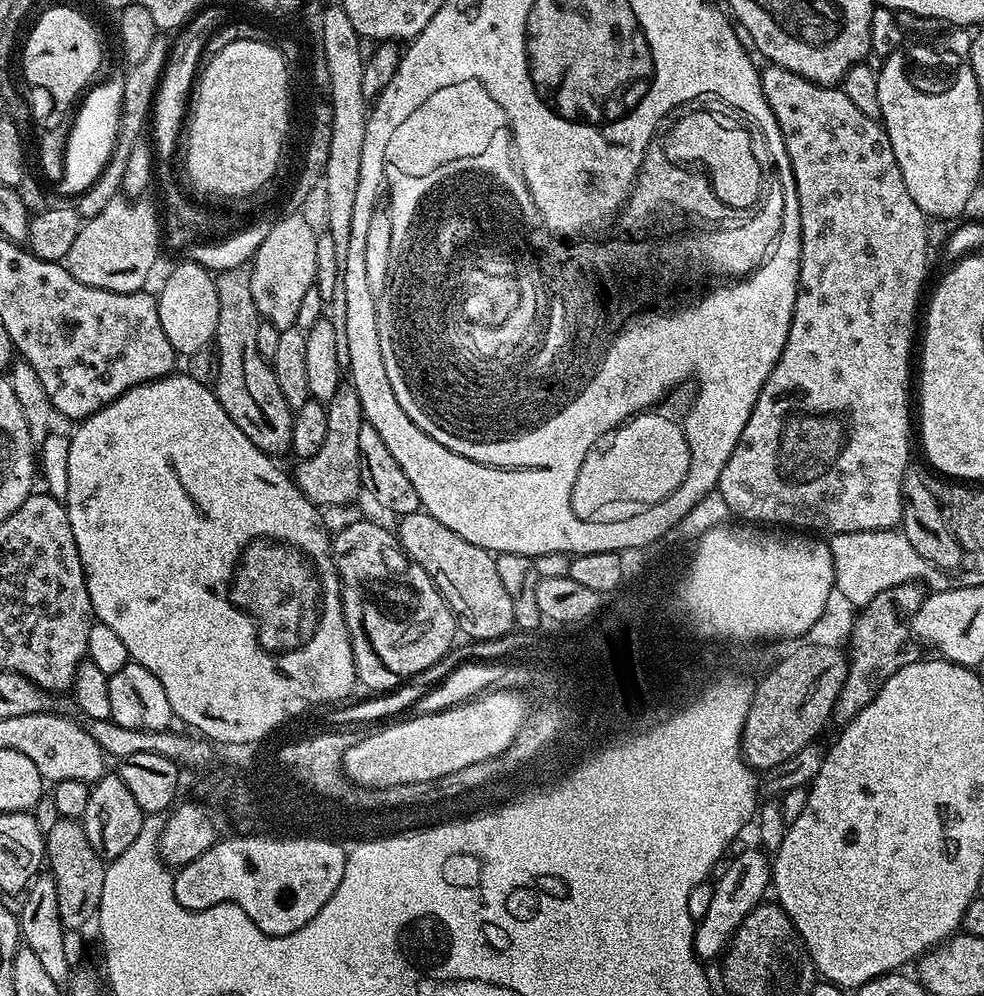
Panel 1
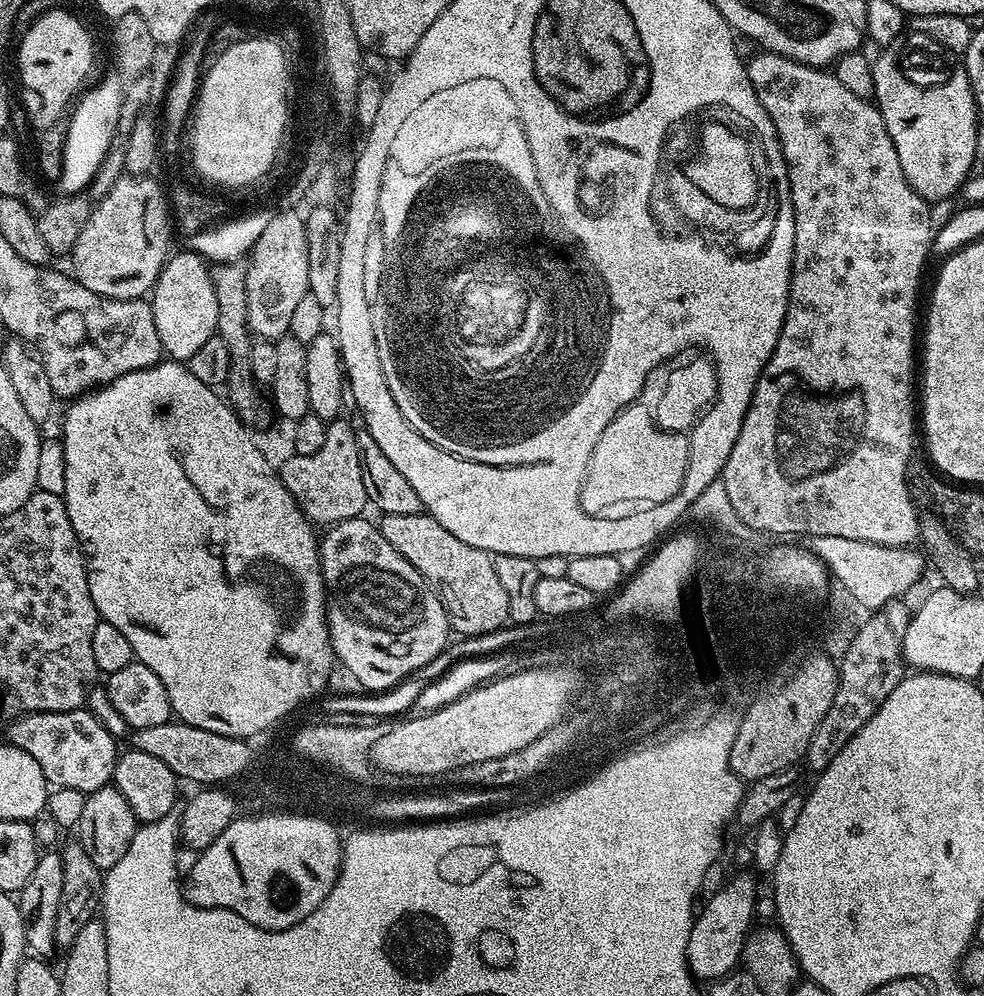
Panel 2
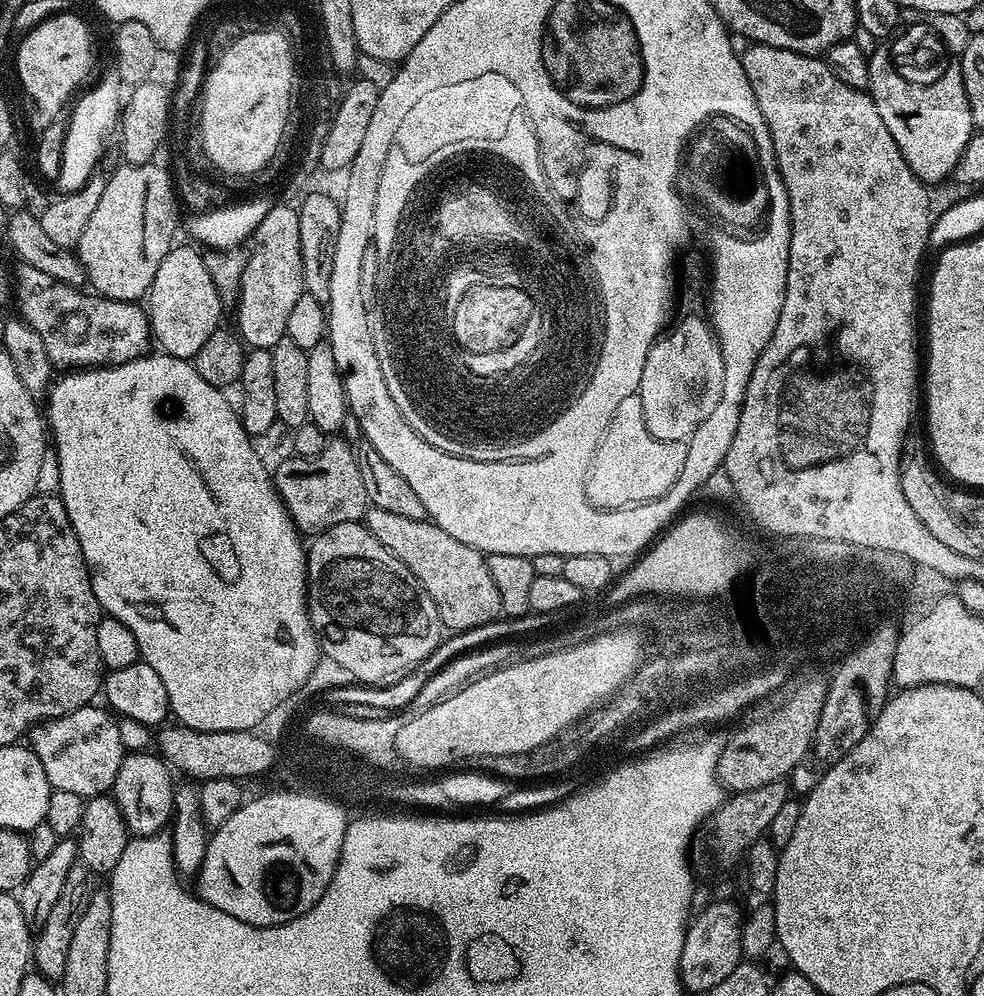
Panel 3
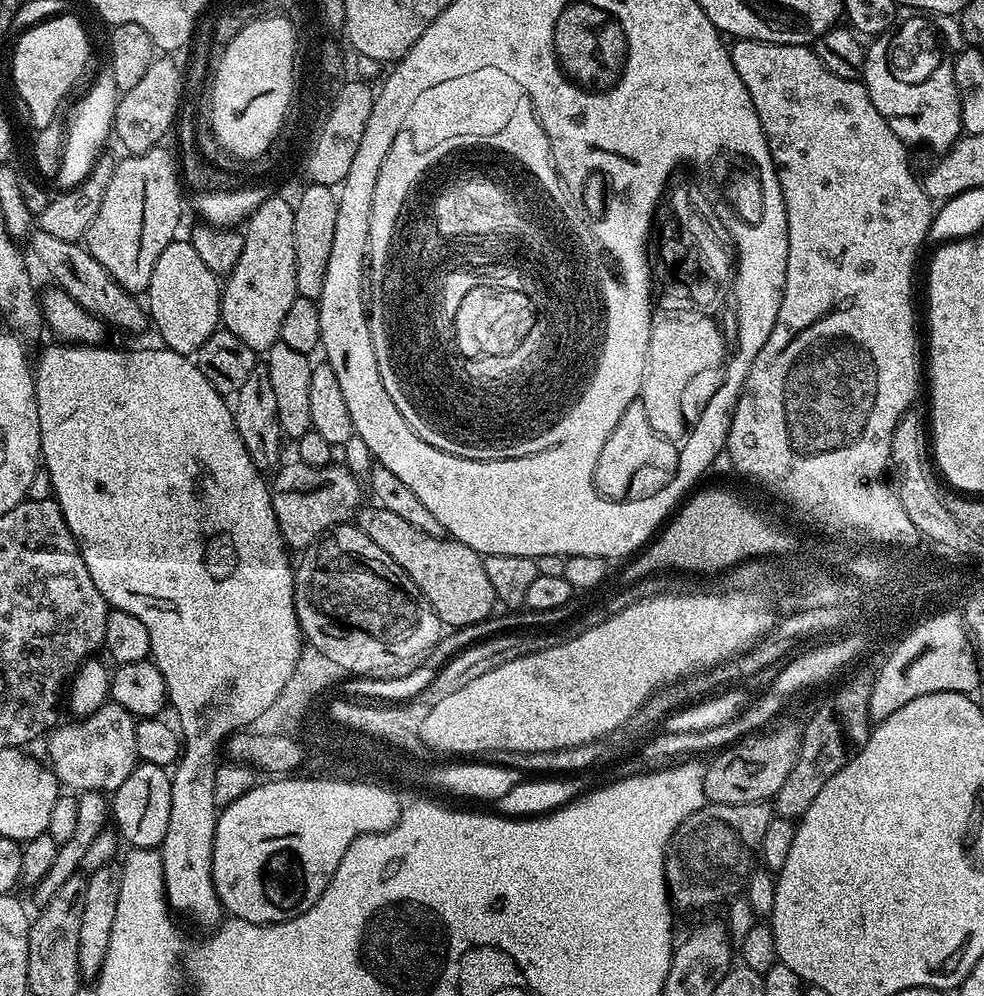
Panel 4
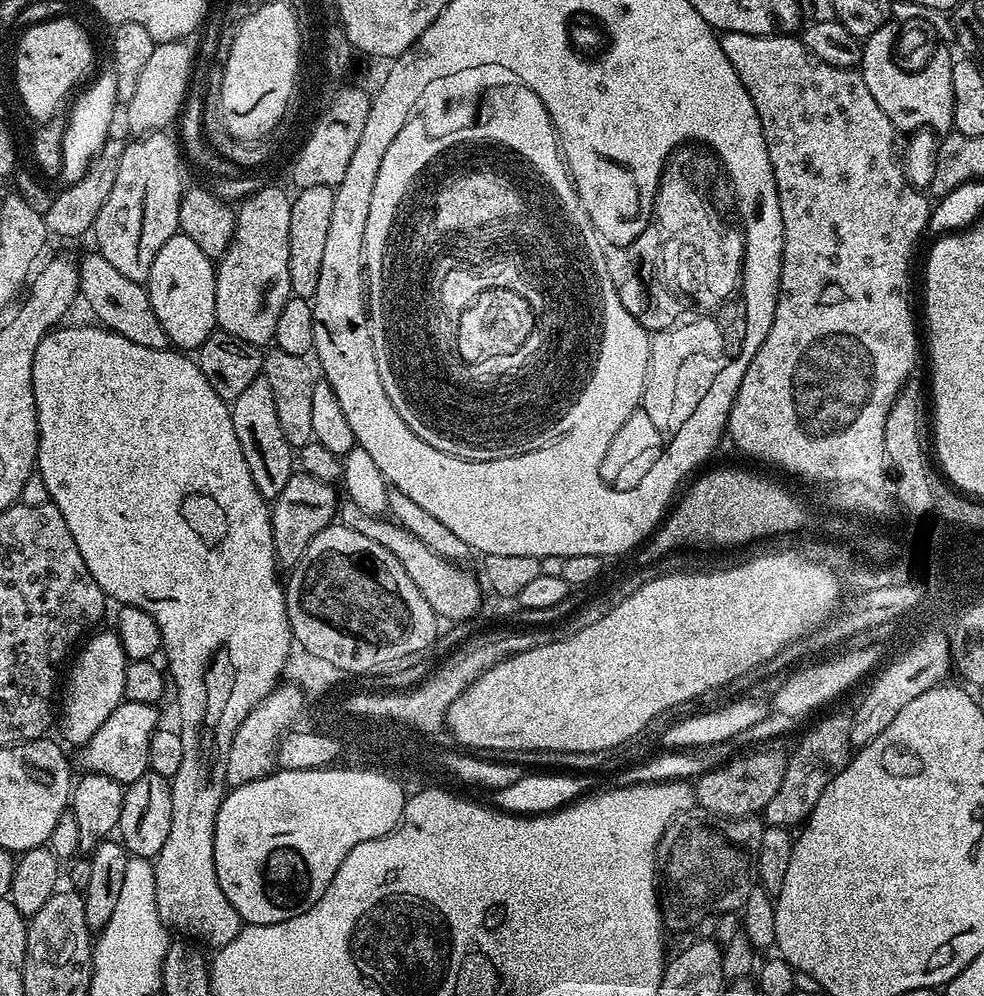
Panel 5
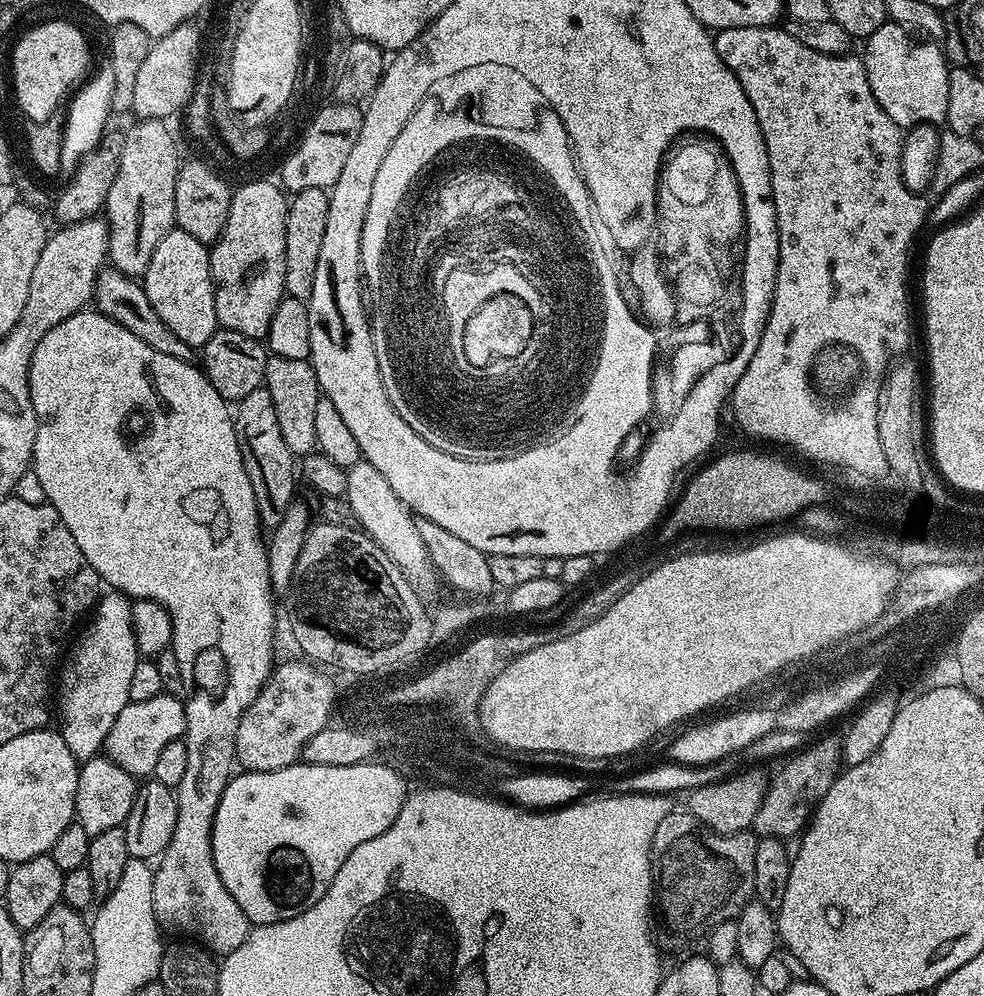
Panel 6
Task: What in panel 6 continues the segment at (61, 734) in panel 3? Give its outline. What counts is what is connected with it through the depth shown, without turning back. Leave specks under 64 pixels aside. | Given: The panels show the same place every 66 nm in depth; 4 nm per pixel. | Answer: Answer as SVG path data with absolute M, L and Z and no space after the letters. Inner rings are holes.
M168 695L146 698L146 702L128 703L122 714L118 714L118 722L110 726L110 734L104 739L103 751L108 759L122 766L122 770L134 777L151 777L154 766L158 766L158 758L162 758L162 750L170 746L170 742L181 739L186 730L184 700Z

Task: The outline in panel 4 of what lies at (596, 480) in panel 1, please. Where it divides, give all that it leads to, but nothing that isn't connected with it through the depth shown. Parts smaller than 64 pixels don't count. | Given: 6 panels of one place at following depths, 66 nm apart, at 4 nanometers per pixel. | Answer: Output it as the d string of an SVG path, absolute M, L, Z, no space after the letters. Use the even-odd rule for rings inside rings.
M636 401L630 402L602 446L595 468L595 473L600 480L598 491L618 494L628 486L630 478L634 478L634 482L640 480L638 476L644 478L644 488L650 482L660 484L668 472L676 471L678 456L679 447L673 441L657 435L649 426L645 407L637 404Z

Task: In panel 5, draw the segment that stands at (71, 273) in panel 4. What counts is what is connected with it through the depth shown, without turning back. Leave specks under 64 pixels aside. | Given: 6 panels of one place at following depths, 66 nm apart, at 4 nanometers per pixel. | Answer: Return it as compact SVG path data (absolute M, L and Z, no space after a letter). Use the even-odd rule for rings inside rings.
M95 250L85 260L79 261L80 265L80 291L82 300L88 303L88 308L97 316L103 327L111 332L122 334L122 338L130 338L130 342L138 342L138 346L147 348L169 347L166 330L162 330L162 322L158 322L158 314L154 314L154 306L150 306L148 289L139 280L126 278L102 254Z

